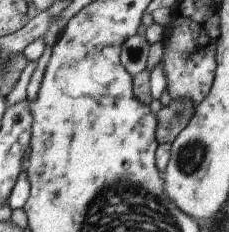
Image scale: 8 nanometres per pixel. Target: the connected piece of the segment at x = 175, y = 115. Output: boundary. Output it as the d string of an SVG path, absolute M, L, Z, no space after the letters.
M171 99L155 113L155 140L158 144L171 143L179 126L185 126L193 114L193 105L188 100Z

